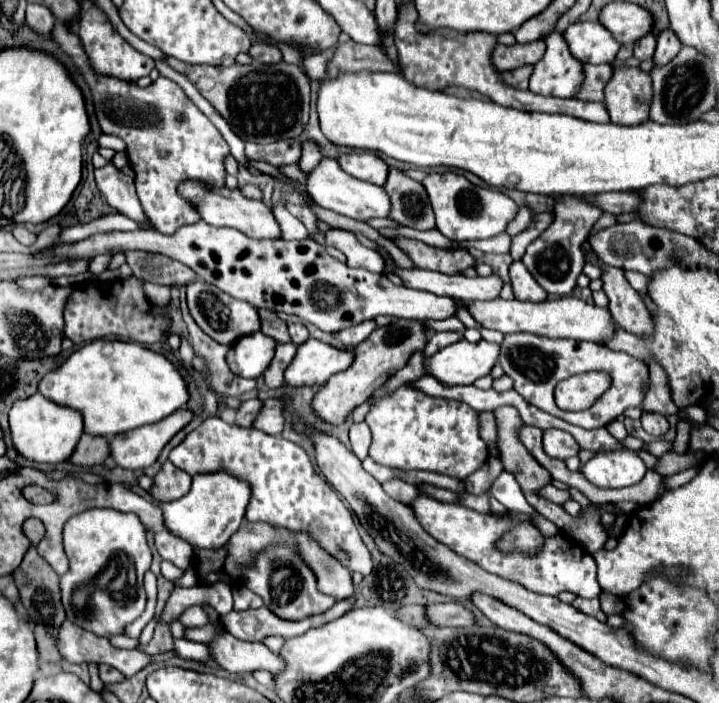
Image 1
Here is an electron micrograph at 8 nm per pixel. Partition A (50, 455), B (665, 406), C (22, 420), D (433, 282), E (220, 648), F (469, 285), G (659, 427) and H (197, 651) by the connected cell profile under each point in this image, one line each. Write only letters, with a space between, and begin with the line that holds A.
A C
B
D F
E
G
H

